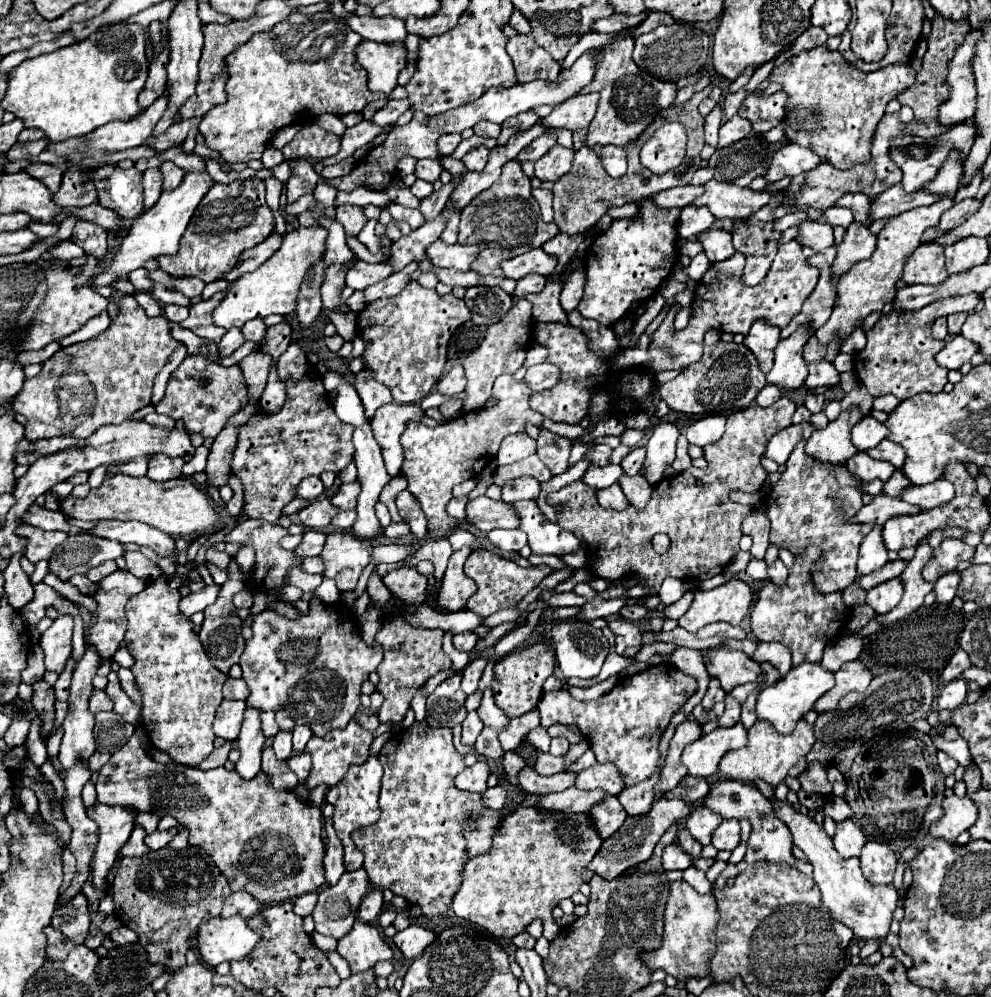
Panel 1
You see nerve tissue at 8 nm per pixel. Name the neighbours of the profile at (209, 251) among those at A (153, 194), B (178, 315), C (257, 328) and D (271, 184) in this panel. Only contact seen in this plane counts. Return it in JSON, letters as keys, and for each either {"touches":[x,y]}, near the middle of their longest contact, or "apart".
{"A":"apart","B":"apart","C":"apart","D":{"touches":[265,198]}}

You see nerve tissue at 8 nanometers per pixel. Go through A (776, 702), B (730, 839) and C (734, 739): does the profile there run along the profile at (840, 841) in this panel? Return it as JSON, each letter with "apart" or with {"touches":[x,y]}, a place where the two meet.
{"A":"apart","B":"apart","C":"apart"}

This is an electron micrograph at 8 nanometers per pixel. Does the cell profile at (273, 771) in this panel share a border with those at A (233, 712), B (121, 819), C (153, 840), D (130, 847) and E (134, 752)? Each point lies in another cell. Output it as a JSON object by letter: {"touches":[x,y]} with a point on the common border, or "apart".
{"A":"apart","B":"apart","C":"apart","D":"apart","E":{"touches":[271,785]}}

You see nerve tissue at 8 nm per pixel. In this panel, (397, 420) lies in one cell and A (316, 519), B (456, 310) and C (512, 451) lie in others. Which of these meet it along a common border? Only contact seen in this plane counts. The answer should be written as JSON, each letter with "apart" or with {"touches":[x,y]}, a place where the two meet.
{"A":"apart","B":{"touches":[405,402]},"C":"apart"}

